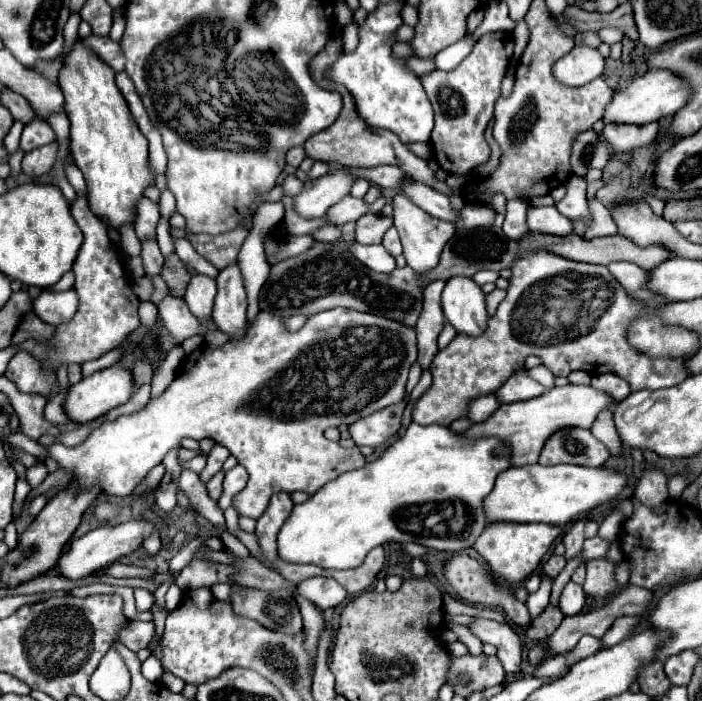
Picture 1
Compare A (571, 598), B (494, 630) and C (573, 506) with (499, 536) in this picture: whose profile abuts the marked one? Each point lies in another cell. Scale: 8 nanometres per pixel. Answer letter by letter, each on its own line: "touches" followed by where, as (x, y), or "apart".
A: apart
B: apart
C: touches (526, 523)

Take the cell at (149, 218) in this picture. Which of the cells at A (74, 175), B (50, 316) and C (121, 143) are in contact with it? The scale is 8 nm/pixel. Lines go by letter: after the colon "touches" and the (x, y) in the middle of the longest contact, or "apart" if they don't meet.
A: apart
B: apart
C: touches (135, 209)

